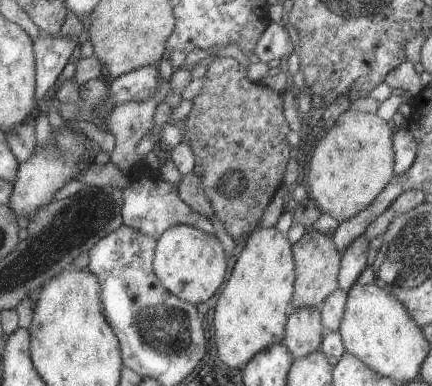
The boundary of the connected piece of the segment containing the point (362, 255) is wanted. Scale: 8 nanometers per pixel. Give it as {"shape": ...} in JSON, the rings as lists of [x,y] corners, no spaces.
{"shape":[[[359,234],[340,254],[339,269],[337,272],[338,288],[346,291],[352,283],[359,277],[367,264],[367,252],[369,240],[364,234]]]}

